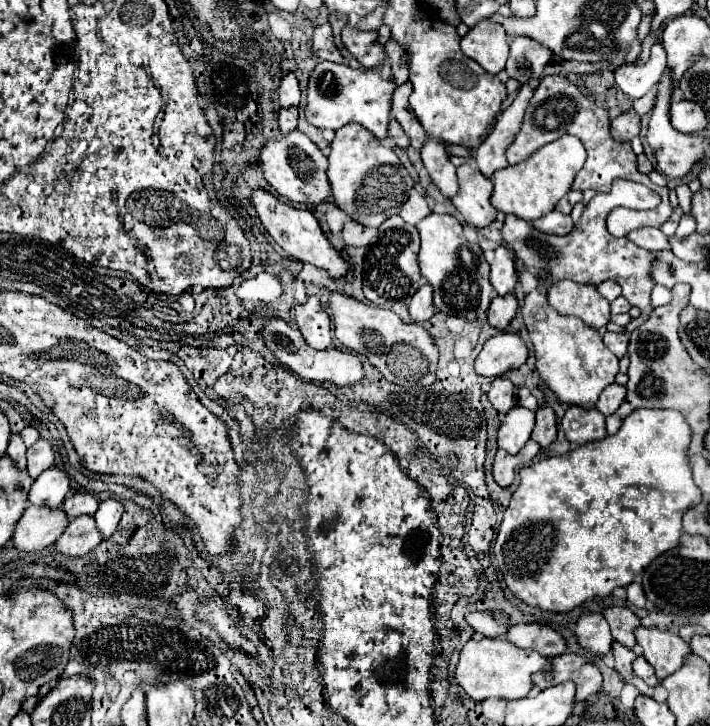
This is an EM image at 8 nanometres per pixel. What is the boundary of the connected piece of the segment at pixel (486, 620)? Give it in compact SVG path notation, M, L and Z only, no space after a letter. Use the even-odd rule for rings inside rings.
M489 610L469 612L465 618L467 618L469 626L475 632L481 632L487 638L505 638L505 634L509 630L509 624L505 624L503 620L497 620L497 616L493 612L489 612Z

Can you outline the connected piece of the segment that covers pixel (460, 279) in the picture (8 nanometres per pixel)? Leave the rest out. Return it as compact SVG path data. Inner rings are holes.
M433 212L417 224L417 230L421 234L419 266L421 274L433 286L435 308L449 316L465 318L469 322L477 320L479 314L487 312L495 296L489 282L489 262L485 260L481 248L465 238L463 226L455 216Z

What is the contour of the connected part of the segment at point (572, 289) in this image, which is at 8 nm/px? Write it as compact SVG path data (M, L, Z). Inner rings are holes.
M561 280L547 292L549 304L561 312L581 318L591 328L603 328L609 322L609 302L597 292L593 284L575 284Z

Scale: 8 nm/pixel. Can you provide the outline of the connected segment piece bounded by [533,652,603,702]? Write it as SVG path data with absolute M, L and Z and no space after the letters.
M561 654L553 658L553 670L541 672L533 676L537 688L549 688L553 684L561 684L565 680L573 680L577 684L577 702L587 700L591 694L601 690L601 672L593 662L587 662L579 654Z

